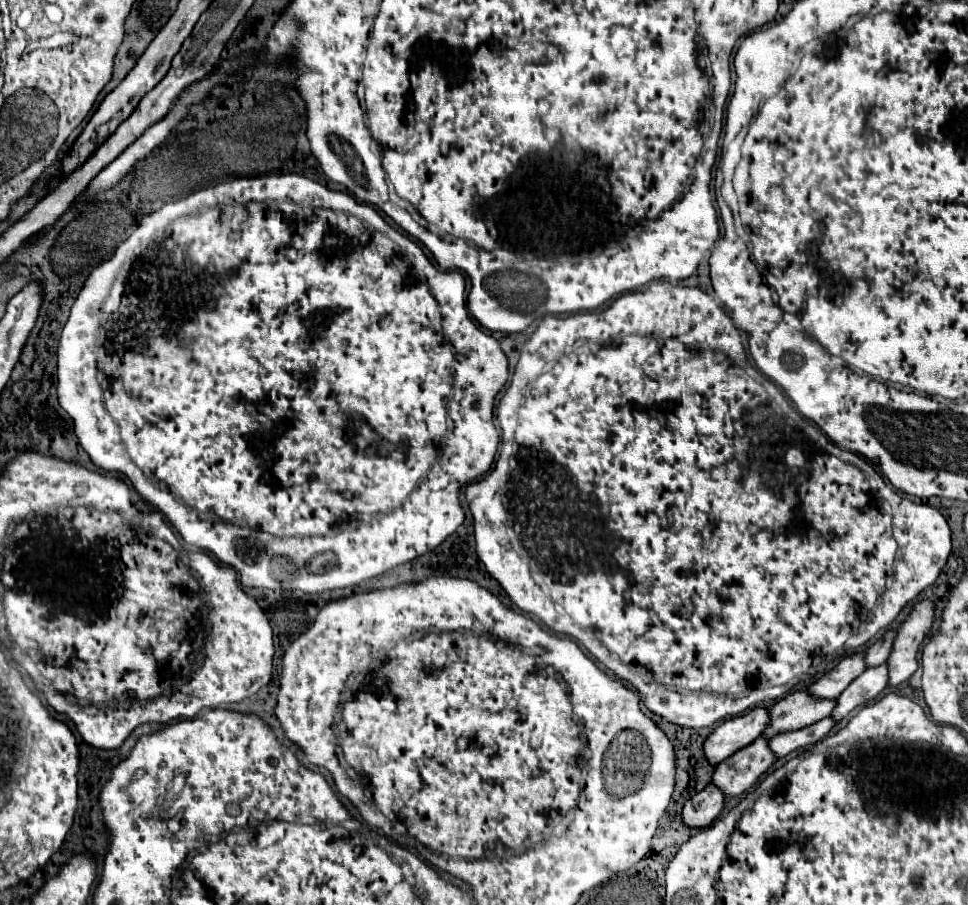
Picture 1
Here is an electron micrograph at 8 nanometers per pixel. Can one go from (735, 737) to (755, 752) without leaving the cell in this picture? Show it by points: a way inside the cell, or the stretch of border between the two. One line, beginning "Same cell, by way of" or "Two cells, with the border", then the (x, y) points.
Two cells, with the border (715, 766), (762, 736)

